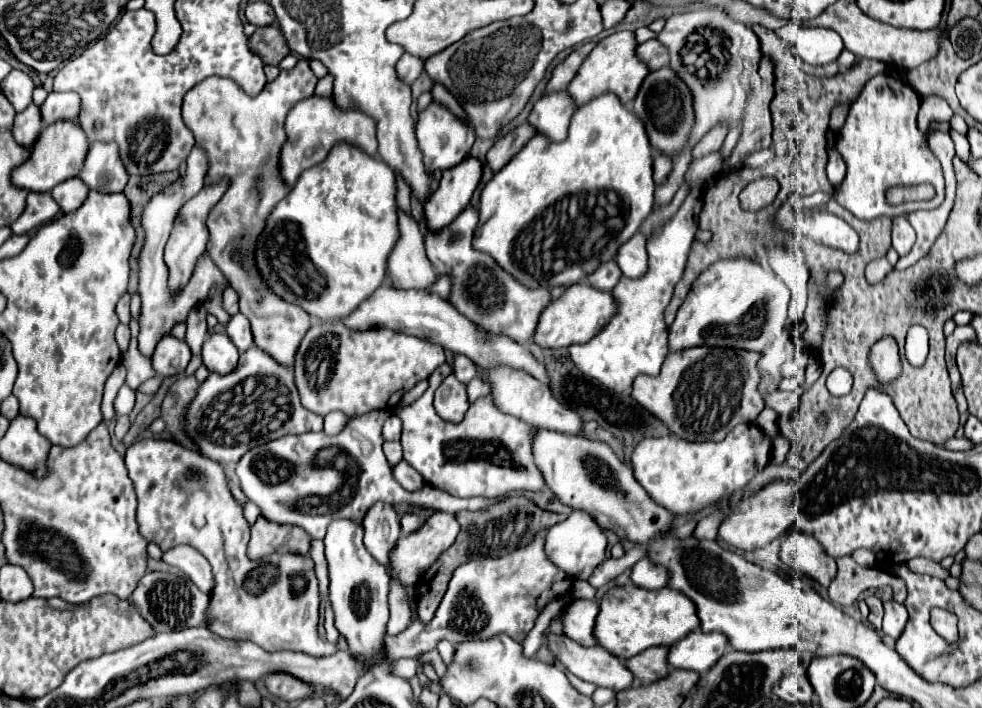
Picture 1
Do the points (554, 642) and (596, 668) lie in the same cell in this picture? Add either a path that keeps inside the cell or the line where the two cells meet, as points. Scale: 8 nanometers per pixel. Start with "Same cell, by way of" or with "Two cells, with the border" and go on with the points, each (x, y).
Same cell, by way of (572, 662)

